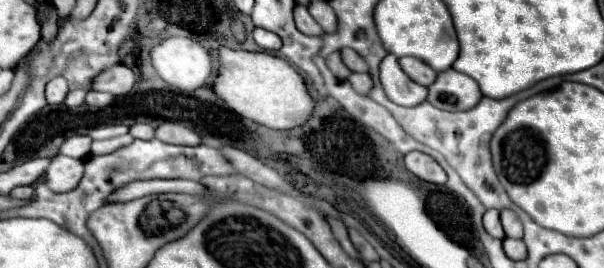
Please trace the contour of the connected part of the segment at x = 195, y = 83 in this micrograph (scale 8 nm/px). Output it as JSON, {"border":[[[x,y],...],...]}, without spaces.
{"border":[[[170,37],[150,53],[158,75],[180,91],[196,91],[210,83],[212,59],[208,49],[188,37]]]}

